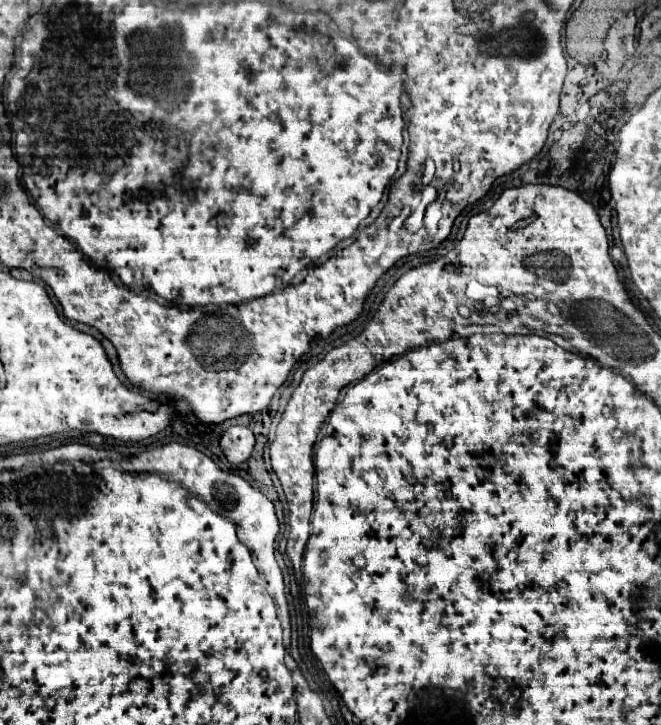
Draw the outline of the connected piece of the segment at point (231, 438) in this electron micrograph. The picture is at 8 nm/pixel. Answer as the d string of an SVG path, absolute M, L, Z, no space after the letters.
M231 426L222 435L220 446L230 464L246 462L254 448L254 434L244 426Z

